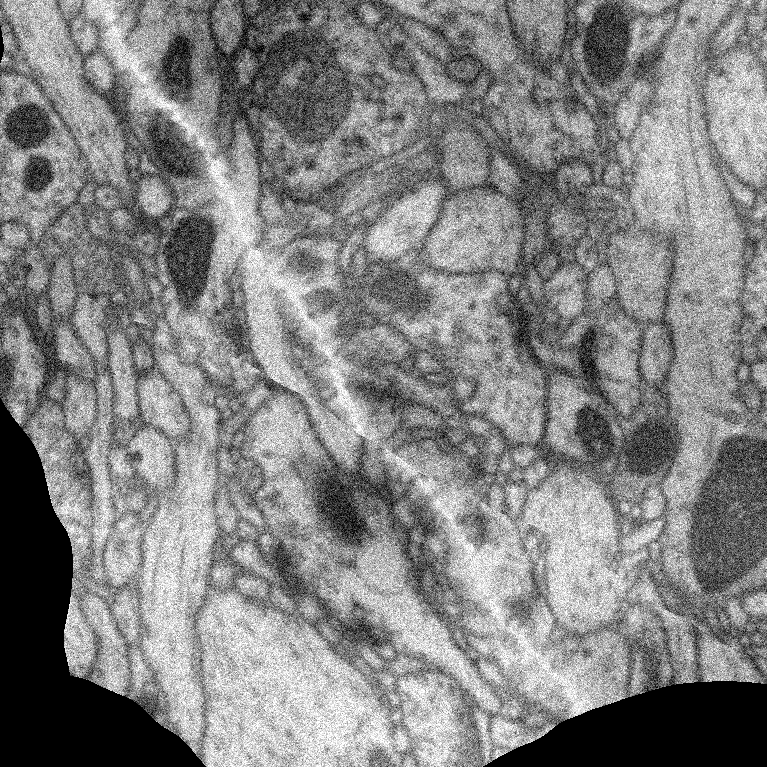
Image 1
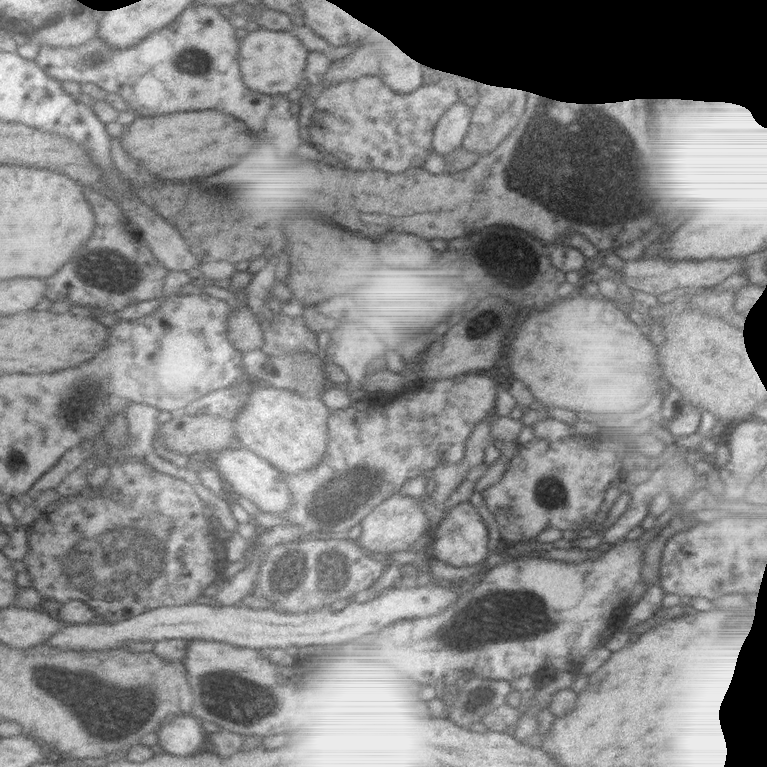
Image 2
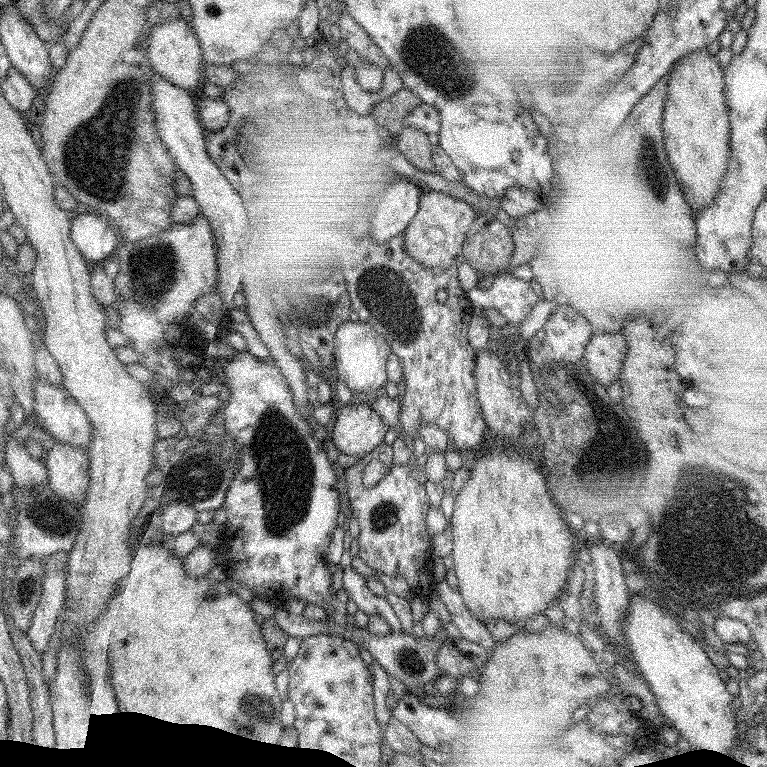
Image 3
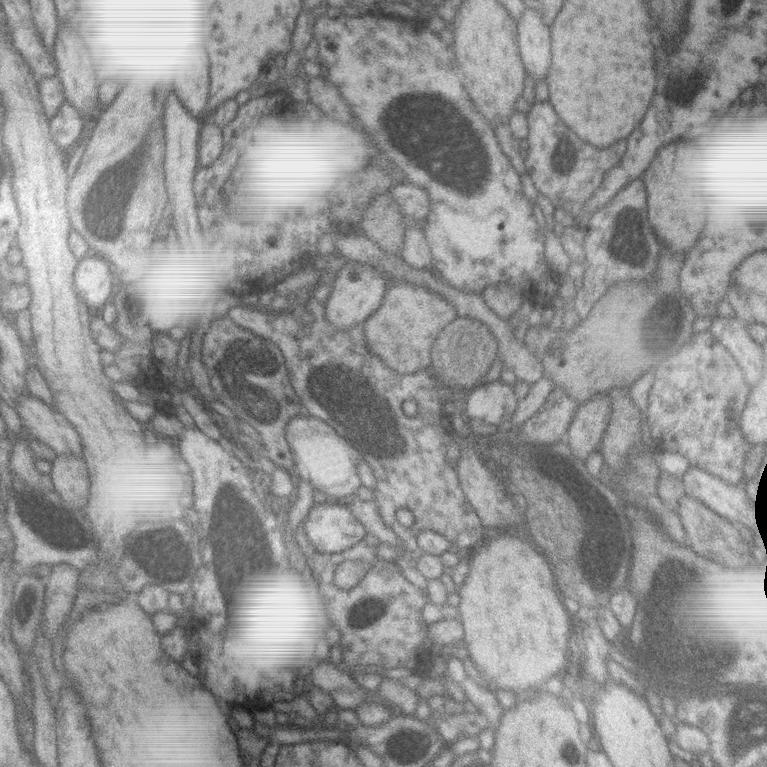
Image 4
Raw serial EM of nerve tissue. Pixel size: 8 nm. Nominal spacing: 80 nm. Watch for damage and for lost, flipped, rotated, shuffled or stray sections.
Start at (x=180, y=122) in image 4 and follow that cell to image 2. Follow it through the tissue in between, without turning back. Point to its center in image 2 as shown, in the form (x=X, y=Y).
(x=236, y=625)

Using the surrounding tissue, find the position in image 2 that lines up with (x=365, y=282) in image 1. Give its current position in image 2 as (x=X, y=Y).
(x=321, y=524)

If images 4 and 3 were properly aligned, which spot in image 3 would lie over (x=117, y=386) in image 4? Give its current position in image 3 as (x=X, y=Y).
(x=131, y=352)

